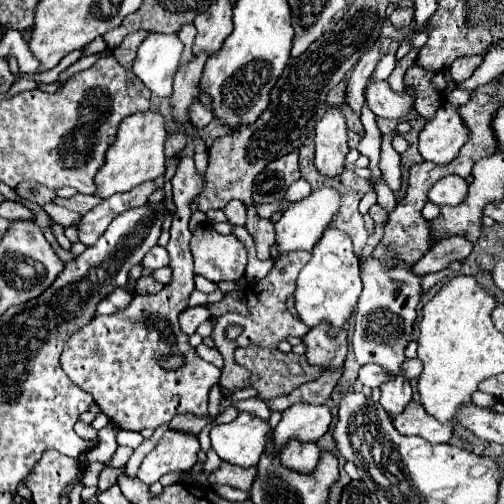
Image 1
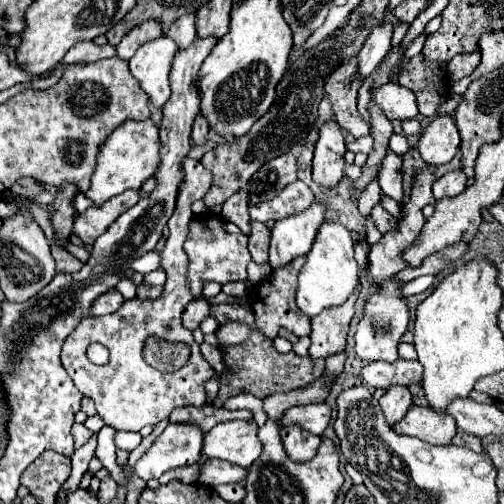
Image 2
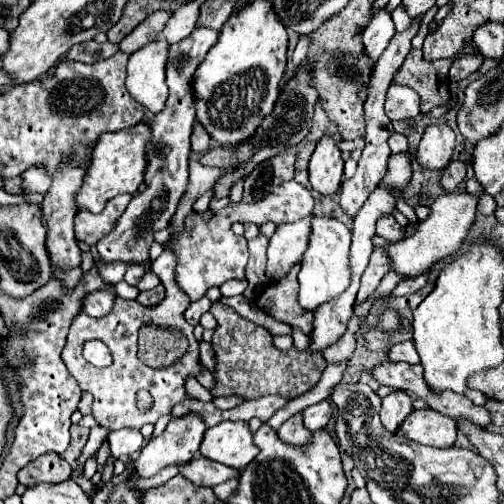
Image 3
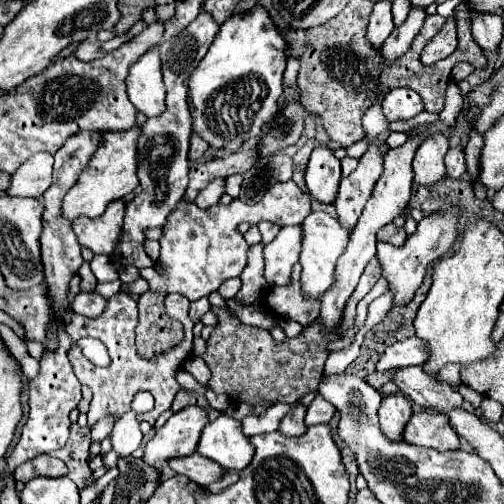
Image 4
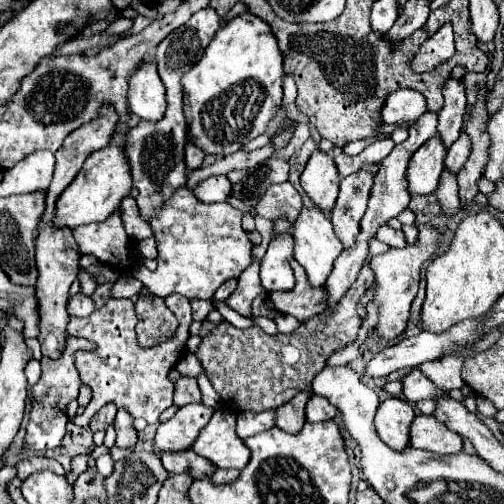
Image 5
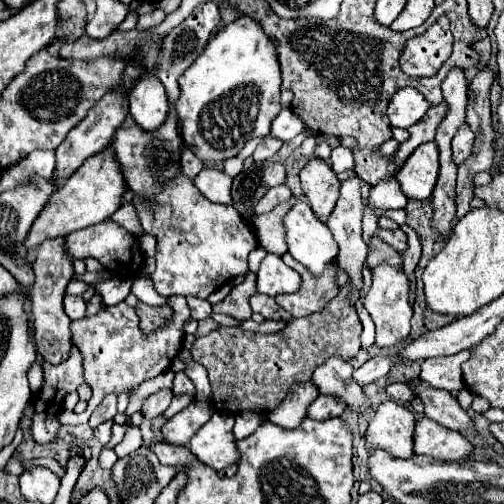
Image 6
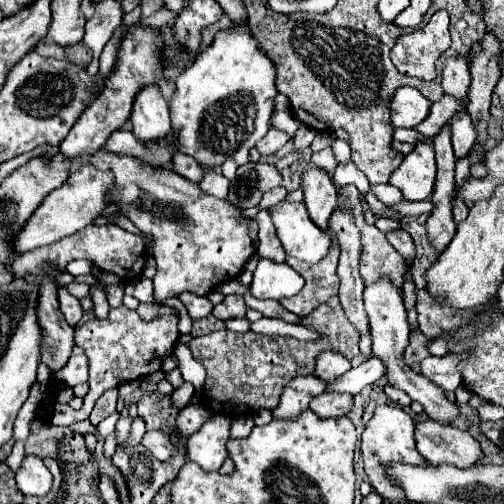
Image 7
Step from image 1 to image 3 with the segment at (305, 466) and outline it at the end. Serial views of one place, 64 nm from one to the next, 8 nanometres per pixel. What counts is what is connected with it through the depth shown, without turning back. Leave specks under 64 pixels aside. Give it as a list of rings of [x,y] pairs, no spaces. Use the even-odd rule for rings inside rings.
[[[294,414],[290,420],[286,420],[278,428],[278,436],[280,436],[280,440],[284,440],[286,444],[292,444],[292,446],[308,446],[312,442],[312,432],[304,428],[300,414]]]

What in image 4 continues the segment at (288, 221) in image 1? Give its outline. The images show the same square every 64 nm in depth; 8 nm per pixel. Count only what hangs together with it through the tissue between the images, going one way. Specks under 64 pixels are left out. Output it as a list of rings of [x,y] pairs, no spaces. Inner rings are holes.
[[[282,226],[278,236],[264,246],[264,278],[272,286],[282,286],[290,282],[292,266],[300,256],[300,226]]]

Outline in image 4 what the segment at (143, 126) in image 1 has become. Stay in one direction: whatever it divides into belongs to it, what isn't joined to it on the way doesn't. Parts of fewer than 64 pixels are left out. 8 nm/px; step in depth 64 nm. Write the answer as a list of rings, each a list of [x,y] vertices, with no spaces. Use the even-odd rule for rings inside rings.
[[[134,126],[126,132],[106,132],[102,138],[104,140],[90,158],[88,168],[80,174],[76,186],[64,196],[62,208],[68,220],[74,220],[78,216],[90,216],[90,218],[102,216],[112,200],[134,192],[134,188],[140,184],[136,176],[136,164],[138,164],[136,140],[140,138],[140,126]]]

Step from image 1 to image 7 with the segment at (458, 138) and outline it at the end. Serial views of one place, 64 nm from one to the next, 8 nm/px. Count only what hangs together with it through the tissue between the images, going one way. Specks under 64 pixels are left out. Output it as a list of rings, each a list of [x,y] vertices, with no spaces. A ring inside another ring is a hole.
[[[418,144],[392,172],[390,184],[400,188],[404,200],[426,200],[434,190],[436,158],[432,144]]]

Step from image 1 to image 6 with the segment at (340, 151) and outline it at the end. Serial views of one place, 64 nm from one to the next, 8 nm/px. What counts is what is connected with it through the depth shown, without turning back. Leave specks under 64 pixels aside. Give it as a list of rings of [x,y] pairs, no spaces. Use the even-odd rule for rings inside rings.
[[[312,158],[300,172],[302,190],[320,220],[328,220],[330,212],[336,206],[340,180],[328,162],[320,158]]]

